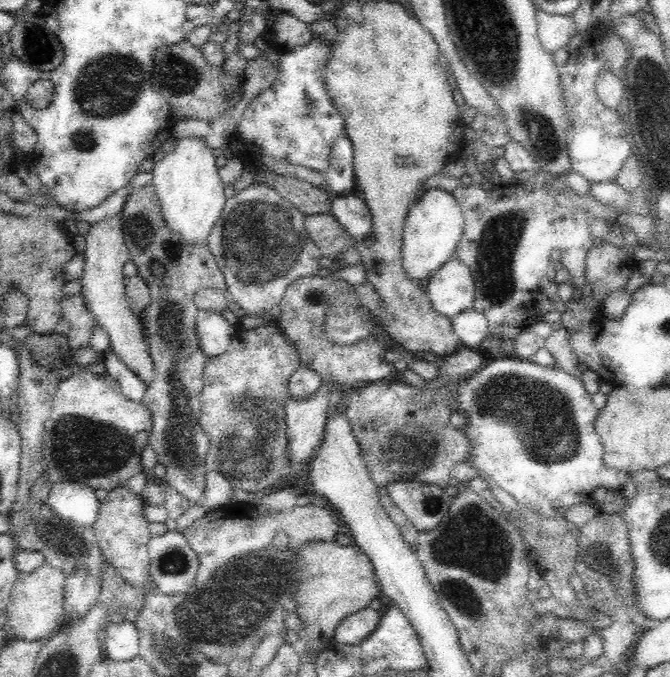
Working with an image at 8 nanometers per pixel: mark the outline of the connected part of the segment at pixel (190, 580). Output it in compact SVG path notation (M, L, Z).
M181 532L154 536L148 553L150 581L162 594L186 593L194 585L200 561Z

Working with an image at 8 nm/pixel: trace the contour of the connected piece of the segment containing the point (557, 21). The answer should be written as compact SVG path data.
M544 11L537 12L537 30L540 43L542 43L544 51L554 53L557 49L566 48L571 42L572 37L580 34L576 21L573 16L553 15Z

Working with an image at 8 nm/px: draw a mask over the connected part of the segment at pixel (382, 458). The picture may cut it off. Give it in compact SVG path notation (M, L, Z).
M462 348L445 357L438 378L426 383L425 390L404 382L385 384L376 381L346 392L344 415L352 425L368 474L381 493L394 481L416 481L444 488L452 477L452 466L468 461L470 439L464 429L452 428L448 422L455 408L457 385L480 368L480 354Z

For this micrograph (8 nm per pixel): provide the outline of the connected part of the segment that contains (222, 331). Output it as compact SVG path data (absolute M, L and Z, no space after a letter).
M199 310L195 324L200 350L204 355L215 357L228 350L235 326L231 326L222 313Z

